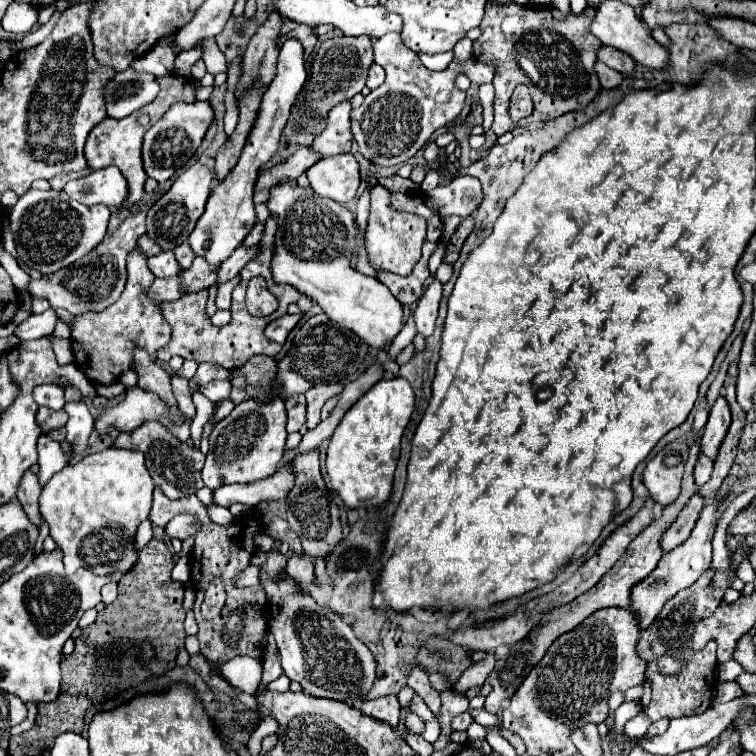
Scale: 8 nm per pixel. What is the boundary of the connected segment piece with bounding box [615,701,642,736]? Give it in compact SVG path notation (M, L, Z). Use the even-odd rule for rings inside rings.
M625 701L617 710L615 710L615 736L625 736L623 726L627 720L636 716L642 710L640 701Z

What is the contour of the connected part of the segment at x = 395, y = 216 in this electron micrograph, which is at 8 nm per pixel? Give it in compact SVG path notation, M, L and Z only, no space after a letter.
M380 184L370 191L369 222L365 228L365 250L369 256L369 264L375 270L387 270L399 276L409 276L413 264L417 264L417 256L421 256L421 244L425 240L425 218L407 216L405 212L397 212L389 202L391 192Z

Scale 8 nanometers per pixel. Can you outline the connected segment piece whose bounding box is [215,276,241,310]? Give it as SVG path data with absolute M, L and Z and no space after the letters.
M235 276L233 280L229 280L229 284L221 284L221 288L219 288L219 292L217 292L217 300L215 300L215 304L217 304L217 308L219 310L229 310L231 308L231 290L239 284L239 276Z

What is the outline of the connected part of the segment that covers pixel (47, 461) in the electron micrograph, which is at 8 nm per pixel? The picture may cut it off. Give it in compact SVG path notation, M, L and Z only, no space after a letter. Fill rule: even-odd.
M41 434L39 442L37 442L37 448L39 448L39 482L41 486L47 484L47 480L57 474L57 470L65 468L69 464L69 452L53 438L49 438L47 434Z

